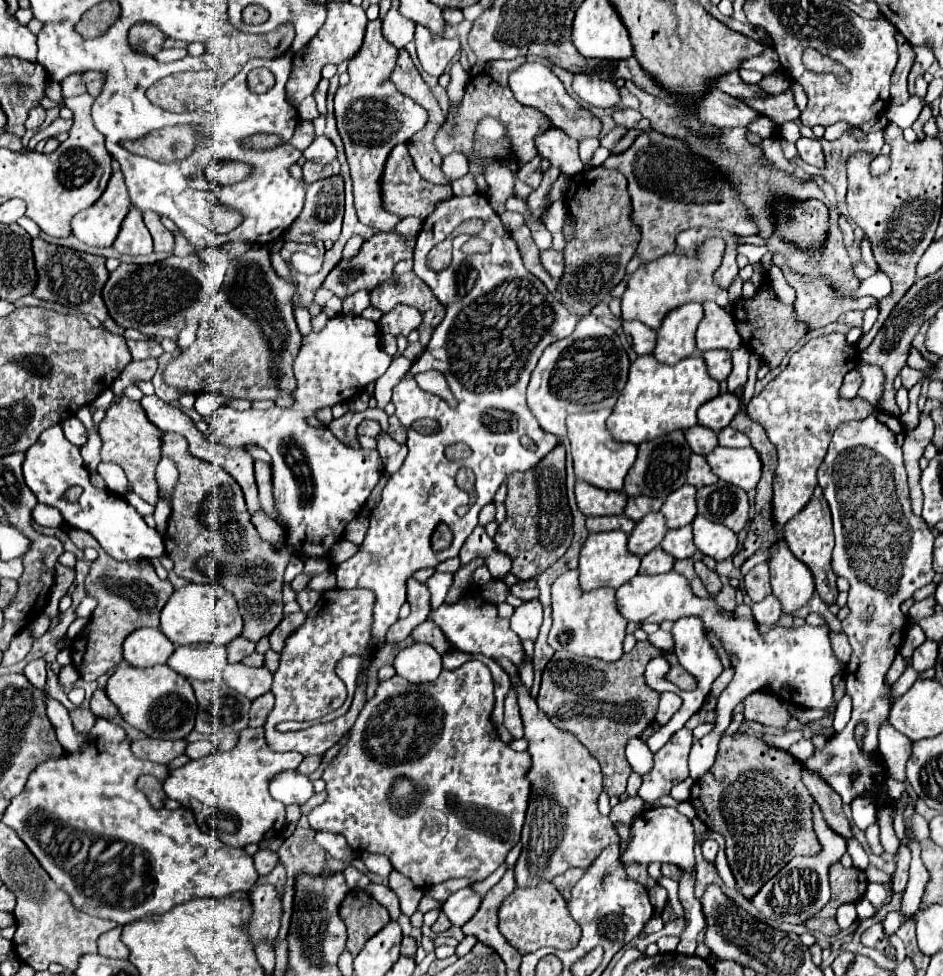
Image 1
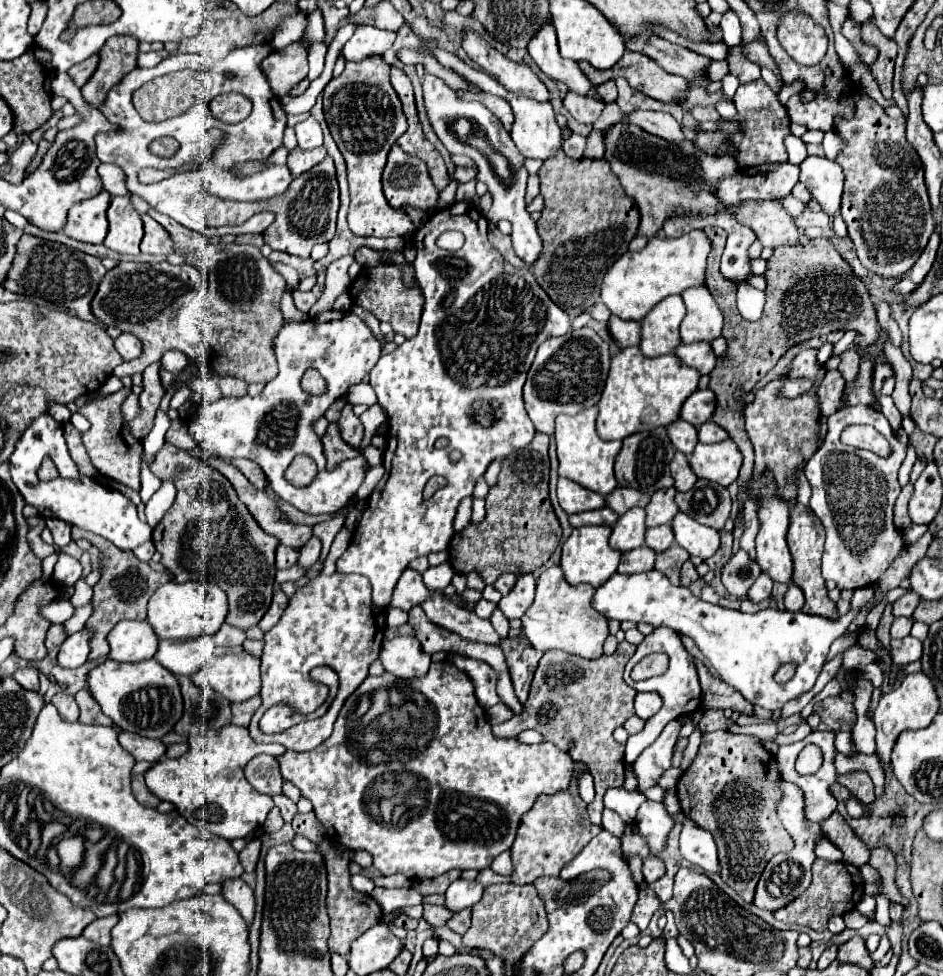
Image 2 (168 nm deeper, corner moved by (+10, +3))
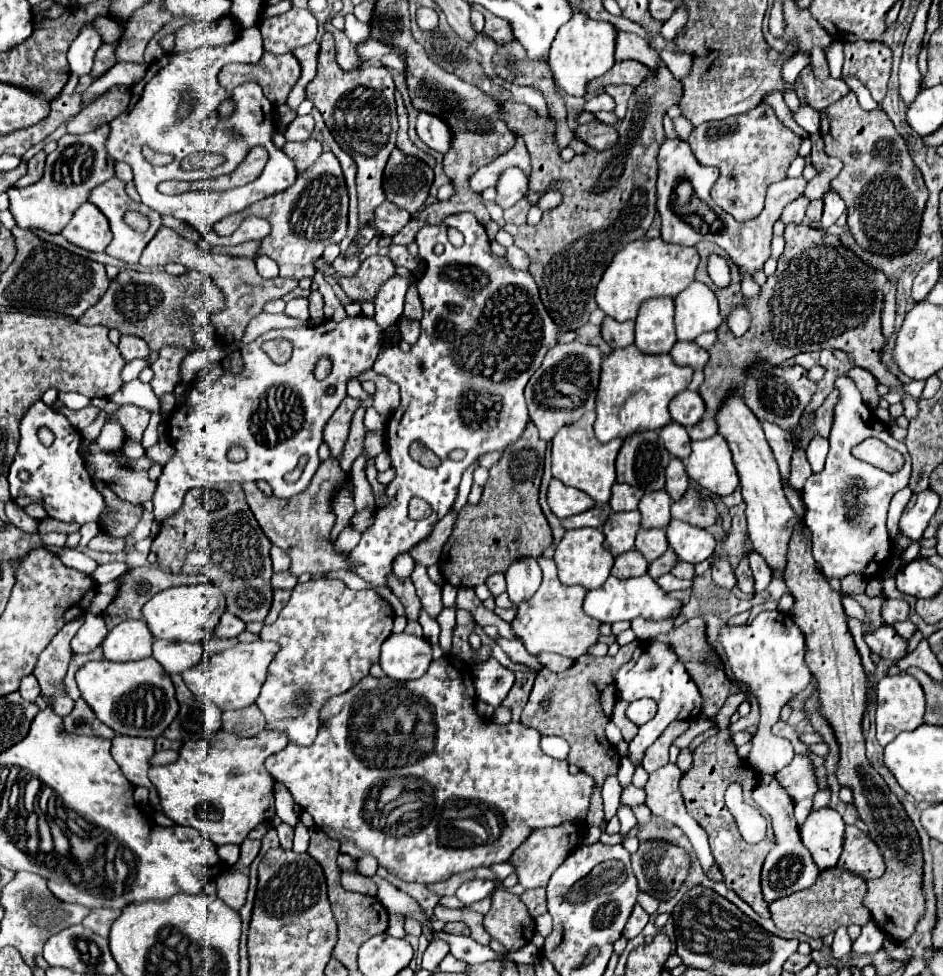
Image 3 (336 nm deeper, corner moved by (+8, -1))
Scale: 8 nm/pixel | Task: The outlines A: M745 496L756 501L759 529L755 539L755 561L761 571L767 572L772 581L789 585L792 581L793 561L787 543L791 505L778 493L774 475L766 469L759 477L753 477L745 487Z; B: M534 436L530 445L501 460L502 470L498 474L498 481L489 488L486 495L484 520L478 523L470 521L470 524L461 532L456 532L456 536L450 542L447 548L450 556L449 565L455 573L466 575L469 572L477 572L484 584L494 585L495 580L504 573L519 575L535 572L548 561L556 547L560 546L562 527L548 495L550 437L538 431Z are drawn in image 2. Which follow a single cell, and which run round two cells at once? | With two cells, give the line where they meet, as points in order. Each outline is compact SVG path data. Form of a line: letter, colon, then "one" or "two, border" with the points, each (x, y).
A: one
B: one

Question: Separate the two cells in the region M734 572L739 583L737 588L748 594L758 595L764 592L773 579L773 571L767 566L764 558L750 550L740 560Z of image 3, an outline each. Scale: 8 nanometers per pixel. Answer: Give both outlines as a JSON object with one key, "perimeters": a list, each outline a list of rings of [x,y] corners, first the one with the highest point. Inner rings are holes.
{"perimeters":[[[[748,550],[746,552],[746,555],[744,558],[742,558],[736,566],[734,572],[736,573],[736,578],[738,579],[739,590],[741,590],[743,593],[748,593],[748,594],[753,594],[754,589],[753,589],[753,583],[754,583],[754,577],[752,570],[750,569],[750,563],[749,563],[749,556],[748,553],[751,552]]],[[[755,551],[748,553],[750,569],[752,570],[754,583],[753,589],[754,594],[758,595],[770,585],[770,582],[773,579],[773,571],[770,566],[767,566],[764,558],[760,557],[760,554],[757,554]]]]}

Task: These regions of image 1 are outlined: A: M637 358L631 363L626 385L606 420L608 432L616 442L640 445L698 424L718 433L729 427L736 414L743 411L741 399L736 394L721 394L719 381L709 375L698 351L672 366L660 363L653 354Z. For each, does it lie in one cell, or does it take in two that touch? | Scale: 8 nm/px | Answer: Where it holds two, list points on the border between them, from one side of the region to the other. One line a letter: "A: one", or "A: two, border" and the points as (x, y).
A: two, border (720, 394), (706, 400), (697, 409), (698, 423)

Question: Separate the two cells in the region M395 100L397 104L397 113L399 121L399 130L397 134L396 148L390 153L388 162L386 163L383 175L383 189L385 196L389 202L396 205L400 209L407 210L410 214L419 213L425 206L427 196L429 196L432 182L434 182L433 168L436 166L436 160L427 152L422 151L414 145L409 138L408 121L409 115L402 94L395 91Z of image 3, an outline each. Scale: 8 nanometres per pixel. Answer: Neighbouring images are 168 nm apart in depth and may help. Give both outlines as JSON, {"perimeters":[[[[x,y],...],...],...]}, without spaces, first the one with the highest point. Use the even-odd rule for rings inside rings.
{"perimeters":[[[[395,91],[395,100],[397,104],[397,113],[399,121],[399,130],[397,134],[396,146],[405,154],[416,156],[419,160],[424,161],[427,166],[434,168],[436,166],[436,160],[427,152],[422,151],[420,148],[414,145],[414,142],[409,138],[408,134],[408,121],[409,115],[406,106],[404,105],[404,100],[402,99],[402,94],[399,91]]],[[[397,147],[390,153],[383,175],[383,189],[393,205],[413,215],[419,213],[425,206],[432,182],[433,168],[424,161]]]]}

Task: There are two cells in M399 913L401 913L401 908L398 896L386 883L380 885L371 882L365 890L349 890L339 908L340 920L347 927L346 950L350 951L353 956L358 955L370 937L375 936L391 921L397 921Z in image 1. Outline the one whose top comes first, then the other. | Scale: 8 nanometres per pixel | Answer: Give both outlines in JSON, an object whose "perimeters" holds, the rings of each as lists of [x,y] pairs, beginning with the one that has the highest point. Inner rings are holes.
{"perimeters":[[[[371,882],[368,883],[365,891],[386,909],[389,909],[392,921],[397,921],[399,913],[401,913],[400,902],[398,896],[389,885]]],[[[363,889],[349,890],[341,901],[339,914],[347,927],[346,950],[353,956],[362,951],[370,937],[392,921],[389,909]]]]}

